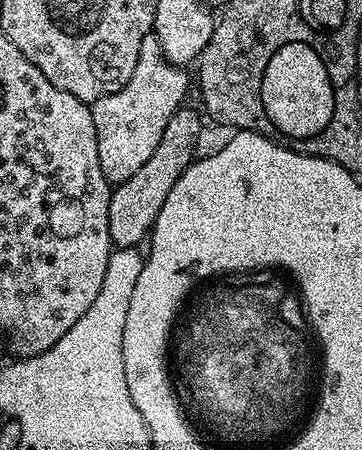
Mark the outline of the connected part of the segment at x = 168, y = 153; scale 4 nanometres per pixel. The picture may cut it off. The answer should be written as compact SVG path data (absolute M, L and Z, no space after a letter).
M181 107L165 123L165 131L161 135L161 143L157 143L157 151L149 155L149 160L129 179L125 179L111 191L109 203L109 235L112 246L127 249L130 245L144 244L145 238L155 225L161 207L165 207L165 198L173 191L173 183L181 179L183 172L196 160L195 144L199 141L200 110Z

